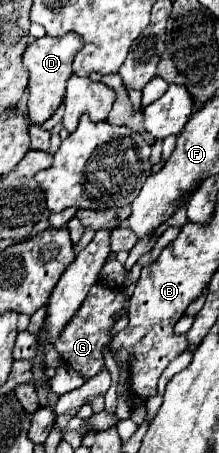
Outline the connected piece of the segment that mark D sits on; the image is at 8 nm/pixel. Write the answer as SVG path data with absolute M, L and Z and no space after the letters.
M66 34L62 38L38 38L24 52L24 64L30 70L28 82L28 114L34 124L44 124L66 98L66 80L72 76L72 62L76 52L82 48L82 38L78 34Z

